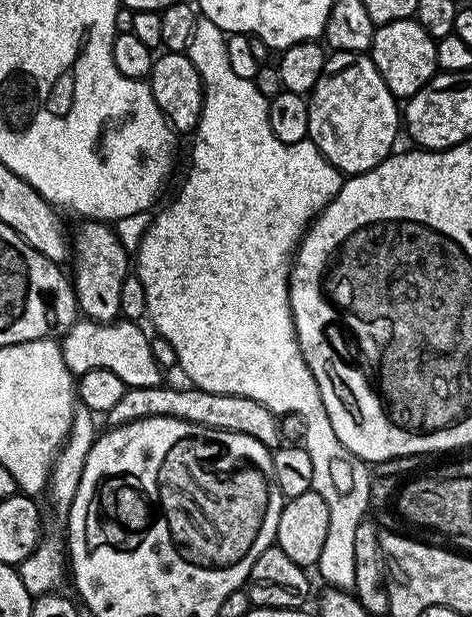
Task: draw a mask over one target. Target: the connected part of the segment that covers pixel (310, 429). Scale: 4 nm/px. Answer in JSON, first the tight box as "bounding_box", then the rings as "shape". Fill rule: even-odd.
{"bounding_box":[133,17,373,592],"shape":[[[200,17],[192,32],[191,42],[185,51],[188,58],[197,68],[197,72],[203,81],[203,107],[199,117],[199,125],[193,131],[195,147],[191,150],[191,171],[187,174],[187,183],[179,190],[179,195],[171,202],[168,210],[163,210],[152,217],[151,226],[148,227],[141,240],[137,253],[133,258],[133,270],[138,275],[145,290],[145,304],[147,305],[146,317],[155,325],[154,333],[158,337],[169,342],[170,347],[176,353],[178,369],[183,369],[183,374],[188,378],[190,385],[196,390],[213,392],[214,394],[236,394],[245,396],[249,400],[257,400],[257,404],[265,404],[277,416],[283,414],[300,414],[303,417],[303,426],[307,429],[305,445],[309,452],[309,460],[313,460],[313,484],[312,490],[316,490],[329,504],[329,533],[325,536],[325,544],[321,548],[321,556],[317,563],[317,571],[328,583],[328,587],[344,592],[350,591],[355,584],[355,561],[353,560],[353,543],[356,541],[357,524],[361,524],[368,517],[371,510],[371,482],[373,470],[362,458],[358,458],[341,440],[337,440],[337,432],[333,432],[333,424],[329,424],[329,412],[325,412],[325,404],[321,400],[321,392],[317,388],[317,380],[313,380],[313,372],[309,372],[309,364],[305,364],[305,356],[301,356],[299,341],[295,335],[295,325],[291,315],[289,304],[289,284],[291,282],[291,263],[295,257],[295,251],[299,249],[299,241],[307,233],[316,214],[324,210],[337,196],[337,192],[343,187],[345,175],[342,170],[336,168],[327,159],[315,143],[310,140],[301,142],[282,142],[271,127],[268,95],[263,95],[255,87],[256,83],[249,78],[237,76],[233,68],[229,68],[229,52],[227,51],[228,35],[224,34],[217,24],[209,19]]]}

